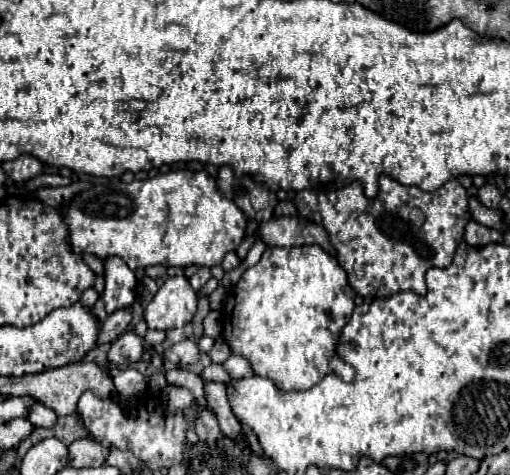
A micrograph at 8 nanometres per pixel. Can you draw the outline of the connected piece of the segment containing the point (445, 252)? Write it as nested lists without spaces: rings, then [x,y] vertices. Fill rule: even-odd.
[[[451,178],[435,192],[423,192],[417,186],[405,186],[397,180],[379,180],[377,198],[369,200],[359,182],[333,192],[297,192],[295,206],[299,216],[323,224],[331,246],[337,252],[341,268],[349,276],[351,288],[361,296],[387,298],[401,290],[425,294],[425,272],[433,266],[445,268],[453,262],[457,244],[463,240],[465,224],[471,220],[467,208],[467,190]],[[421,208],[425,222],[413,226],[409,212]]]

